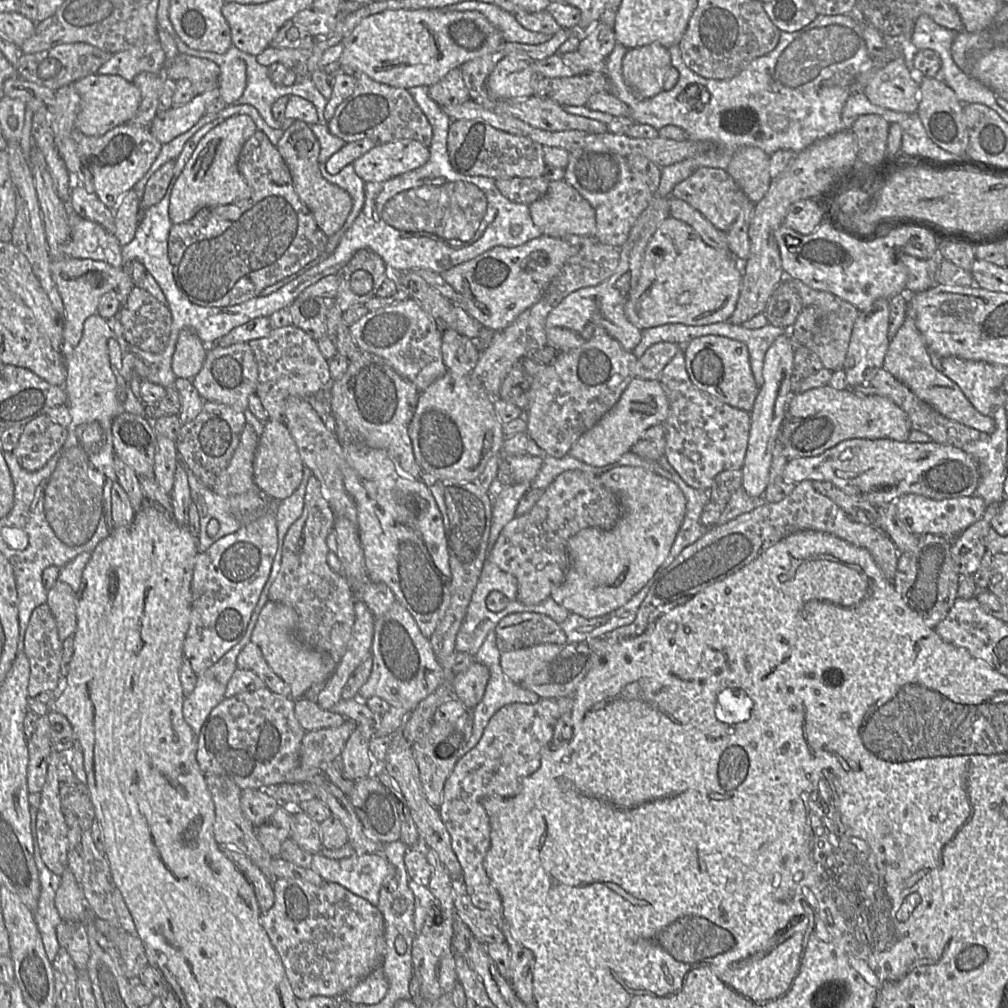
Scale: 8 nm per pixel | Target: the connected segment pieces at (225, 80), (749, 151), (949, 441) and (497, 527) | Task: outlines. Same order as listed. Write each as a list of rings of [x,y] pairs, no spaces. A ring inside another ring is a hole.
[[[235,58],[220,65],[219,93],[227,105],[235,103],[244,93],[247,81],[244,60]]]
[[[757,147],[738,148],[727,167],[727,172],[753,203],[763,198],[771,184],[770,155]]]
[[[880,369],[872,379],[861,385],[855,386],[852,390],[861,395],[878,395],[890,399],[908,415],[912,430],[927,434],[933,442],[962,449],[966,444],[985,440],[988,436],[988,433],[980,432],[946,418],[932,406],[919,399],[909,387],[896,379],[886,369]]]
[[[522,483],[505,486],[492,503],[491,528],[489,534],[491,544],[495,544],[501,530],[516,516],[516,507],[523,495],[529,490],[530,485],[531,483]]]

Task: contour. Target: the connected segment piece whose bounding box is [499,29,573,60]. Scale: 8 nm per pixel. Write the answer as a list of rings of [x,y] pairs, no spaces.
[[[561,29],[541,44],[504,42],[500,54],[518,55],[524,59],[541,60],[558,53],[559,47],[571,36],[572,29]]]

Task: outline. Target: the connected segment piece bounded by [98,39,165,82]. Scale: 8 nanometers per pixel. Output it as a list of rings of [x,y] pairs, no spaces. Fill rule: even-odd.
[[[159,39],[144,41],[129,49],[118,51],[99,69],[99,74],[119,75],[133,82],[141,72],[164,74],[165,52]]]

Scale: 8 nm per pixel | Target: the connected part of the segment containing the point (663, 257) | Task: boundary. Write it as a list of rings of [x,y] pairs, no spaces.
[[[665,218],[649,239],[638,281],[624,311],[640,330],[680,323],[707,325],[728,321],[737,304],[742,282],[742,264],[708,246],[688,224]]]

